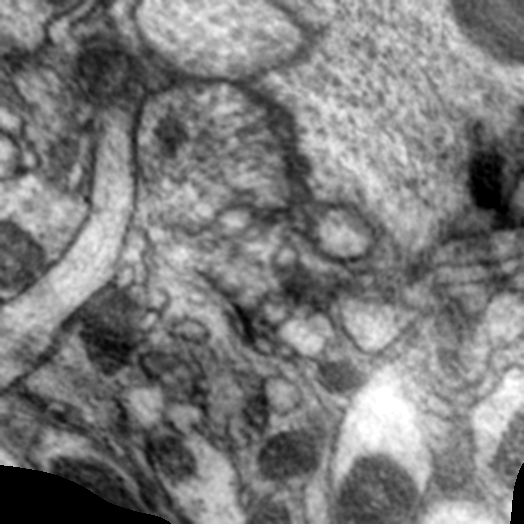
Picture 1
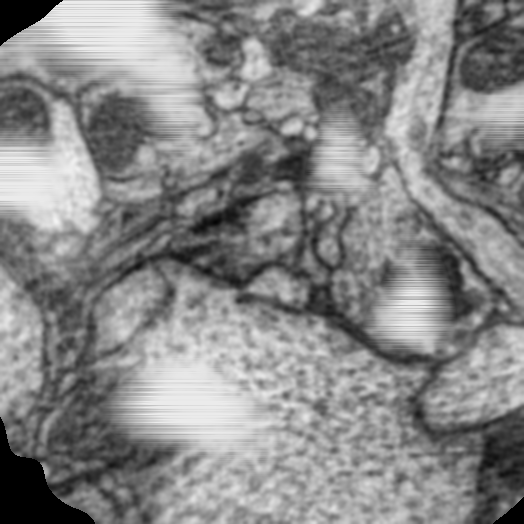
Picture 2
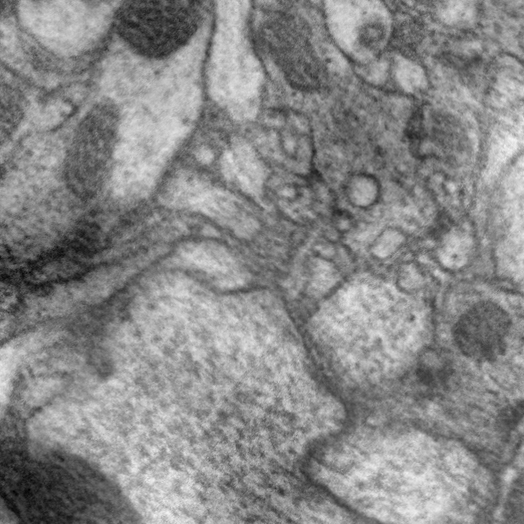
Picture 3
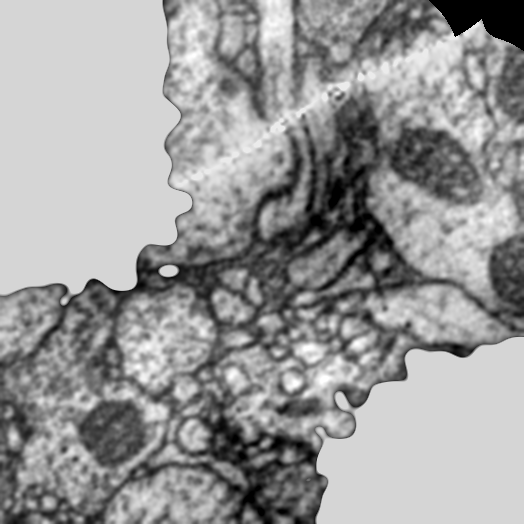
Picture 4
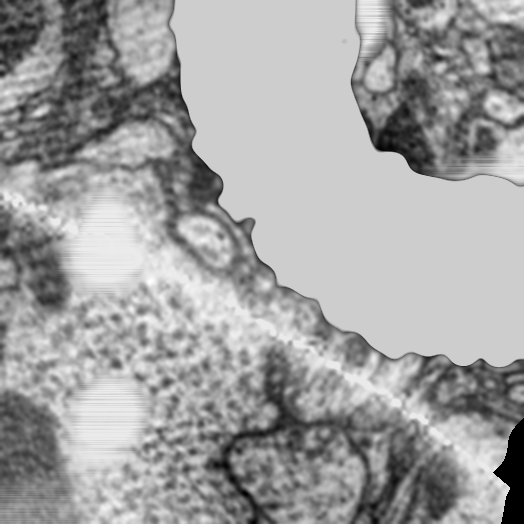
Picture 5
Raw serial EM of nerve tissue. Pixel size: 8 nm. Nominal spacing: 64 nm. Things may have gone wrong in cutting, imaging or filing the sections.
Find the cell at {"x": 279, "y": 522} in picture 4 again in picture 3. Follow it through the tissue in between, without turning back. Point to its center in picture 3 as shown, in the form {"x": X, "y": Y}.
{"x": 507, "y": 86}

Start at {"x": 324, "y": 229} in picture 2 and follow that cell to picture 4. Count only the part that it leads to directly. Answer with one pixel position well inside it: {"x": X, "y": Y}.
{"x": 228, "y": 309}

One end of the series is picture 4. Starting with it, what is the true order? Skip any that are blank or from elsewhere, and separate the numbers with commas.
4, 3, 1, 5, 2

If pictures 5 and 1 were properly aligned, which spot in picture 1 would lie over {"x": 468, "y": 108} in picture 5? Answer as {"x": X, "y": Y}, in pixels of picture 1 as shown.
{"x": 30, "y": 374}

